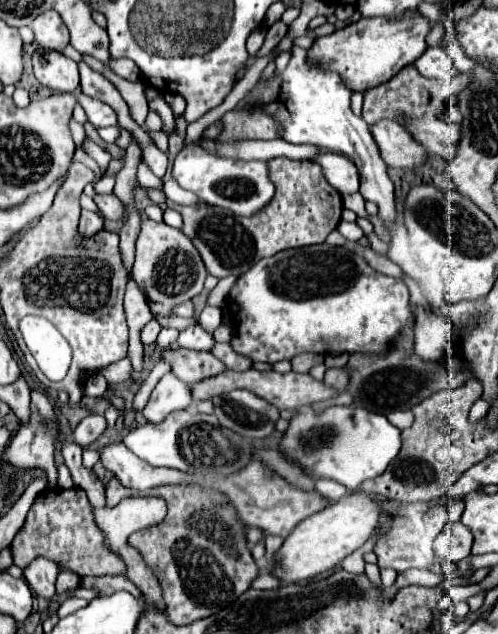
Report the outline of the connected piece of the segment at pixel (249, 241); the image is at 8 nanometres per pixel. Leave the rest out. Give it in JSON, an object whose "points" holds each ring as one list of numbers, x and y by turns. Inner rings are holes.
{"points":[[278,156,268,160,268,172,272,184,276,186,276,196,272,204,260,210,254,218,238,216,230,210,220,210,218,206,208,206,206,210,204,202,194,206,174,204,174,210,184,218,182,232,198,248,202,260,206,262,206,270,212,276,240,276,250,270,254,262,280,250,322,244,326,236,338,226,342,212,340,194,326,182,322,168,316,162]]}

